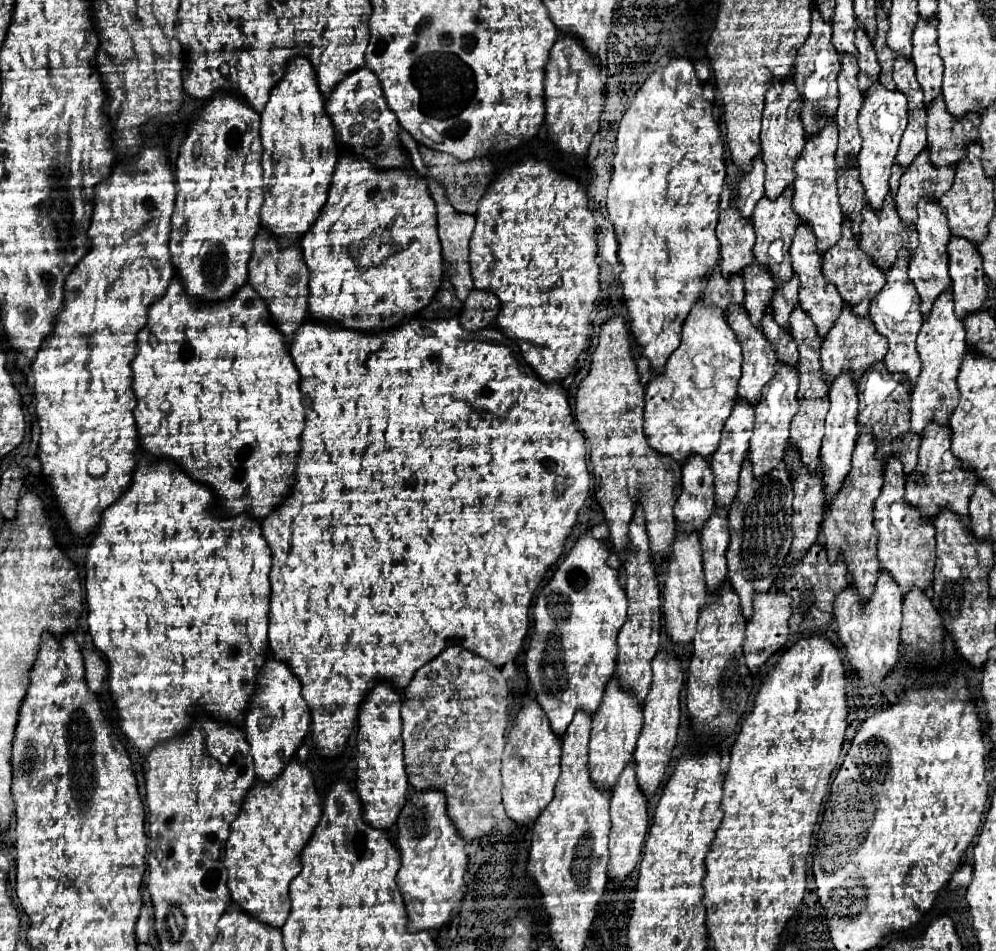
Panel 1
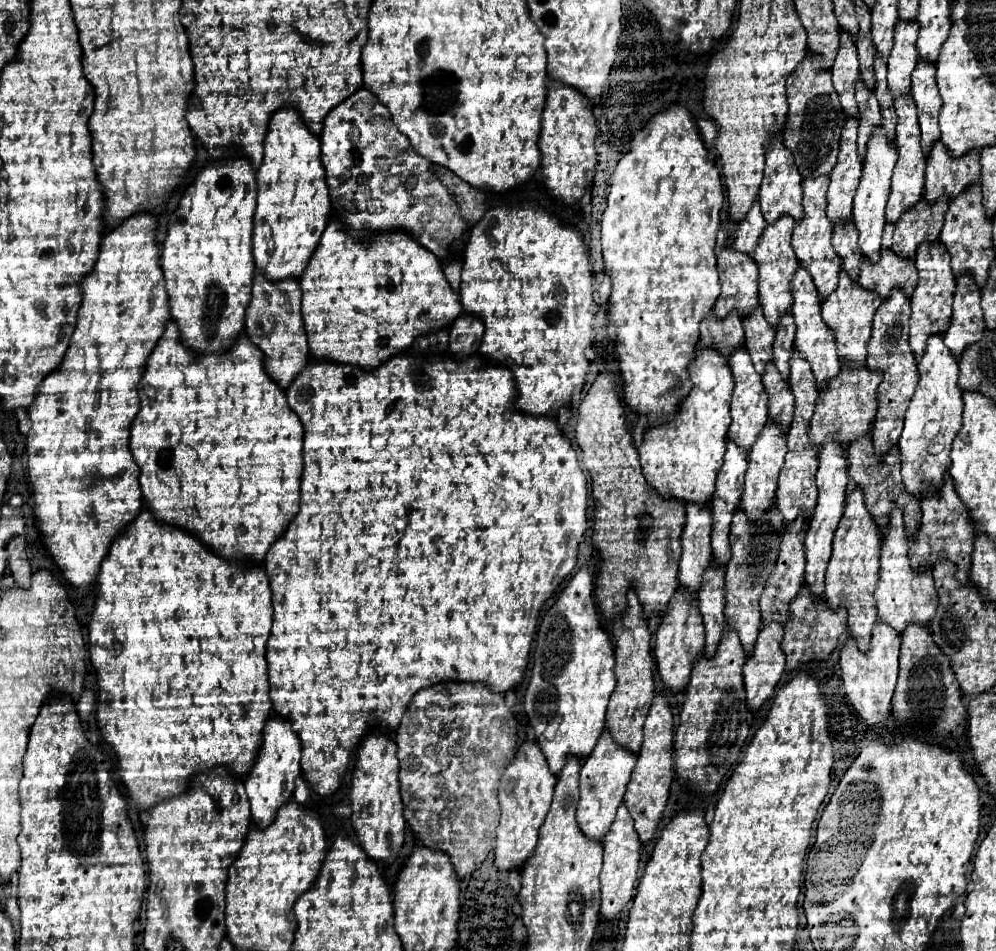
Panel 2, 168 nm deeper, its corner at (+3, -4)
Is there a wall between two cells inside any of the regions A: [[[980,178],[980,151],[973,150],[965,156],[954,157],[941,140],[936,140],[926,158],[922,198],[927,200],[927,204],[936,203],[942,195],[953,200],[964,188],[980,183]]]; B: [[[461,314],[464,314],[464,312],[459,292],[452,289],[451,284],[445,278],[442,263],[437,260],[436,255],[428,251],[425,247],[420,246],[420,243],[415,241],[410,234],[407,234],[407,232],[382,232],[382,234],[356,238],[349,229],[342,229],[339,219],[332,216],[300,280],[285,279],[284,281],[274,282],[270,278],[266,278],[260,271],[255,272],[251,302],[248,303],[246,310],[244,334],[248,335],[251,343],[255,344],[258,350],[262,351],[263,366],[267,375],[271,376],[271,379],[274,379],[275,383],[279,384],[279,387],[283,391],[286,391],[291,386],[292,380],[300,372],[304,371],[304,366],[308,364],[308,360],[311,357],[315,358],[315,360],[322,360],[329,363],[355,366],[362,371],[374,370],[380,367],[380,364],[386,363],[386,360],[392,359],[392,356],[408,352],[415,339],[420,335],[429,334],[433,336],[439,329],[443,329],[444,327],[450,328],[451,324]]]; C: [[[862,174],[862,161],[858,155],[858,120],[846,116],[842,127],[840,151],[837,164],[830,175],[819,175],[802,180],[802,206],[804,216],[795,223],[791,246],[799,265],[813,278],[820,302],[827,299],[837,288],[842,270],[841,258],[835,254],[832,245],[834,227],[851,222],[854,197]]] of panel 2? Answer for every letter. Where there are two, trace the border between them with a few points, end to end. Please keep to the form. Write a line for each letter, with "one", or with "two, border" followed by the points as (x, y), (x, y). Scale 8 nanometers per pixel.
A: one
B: two, border (300, 280), (300, 315), (306, 333), (308, 352), (311, 356)
C: two, border (830, 175), (825, 194), (825, 212), (833, 227)

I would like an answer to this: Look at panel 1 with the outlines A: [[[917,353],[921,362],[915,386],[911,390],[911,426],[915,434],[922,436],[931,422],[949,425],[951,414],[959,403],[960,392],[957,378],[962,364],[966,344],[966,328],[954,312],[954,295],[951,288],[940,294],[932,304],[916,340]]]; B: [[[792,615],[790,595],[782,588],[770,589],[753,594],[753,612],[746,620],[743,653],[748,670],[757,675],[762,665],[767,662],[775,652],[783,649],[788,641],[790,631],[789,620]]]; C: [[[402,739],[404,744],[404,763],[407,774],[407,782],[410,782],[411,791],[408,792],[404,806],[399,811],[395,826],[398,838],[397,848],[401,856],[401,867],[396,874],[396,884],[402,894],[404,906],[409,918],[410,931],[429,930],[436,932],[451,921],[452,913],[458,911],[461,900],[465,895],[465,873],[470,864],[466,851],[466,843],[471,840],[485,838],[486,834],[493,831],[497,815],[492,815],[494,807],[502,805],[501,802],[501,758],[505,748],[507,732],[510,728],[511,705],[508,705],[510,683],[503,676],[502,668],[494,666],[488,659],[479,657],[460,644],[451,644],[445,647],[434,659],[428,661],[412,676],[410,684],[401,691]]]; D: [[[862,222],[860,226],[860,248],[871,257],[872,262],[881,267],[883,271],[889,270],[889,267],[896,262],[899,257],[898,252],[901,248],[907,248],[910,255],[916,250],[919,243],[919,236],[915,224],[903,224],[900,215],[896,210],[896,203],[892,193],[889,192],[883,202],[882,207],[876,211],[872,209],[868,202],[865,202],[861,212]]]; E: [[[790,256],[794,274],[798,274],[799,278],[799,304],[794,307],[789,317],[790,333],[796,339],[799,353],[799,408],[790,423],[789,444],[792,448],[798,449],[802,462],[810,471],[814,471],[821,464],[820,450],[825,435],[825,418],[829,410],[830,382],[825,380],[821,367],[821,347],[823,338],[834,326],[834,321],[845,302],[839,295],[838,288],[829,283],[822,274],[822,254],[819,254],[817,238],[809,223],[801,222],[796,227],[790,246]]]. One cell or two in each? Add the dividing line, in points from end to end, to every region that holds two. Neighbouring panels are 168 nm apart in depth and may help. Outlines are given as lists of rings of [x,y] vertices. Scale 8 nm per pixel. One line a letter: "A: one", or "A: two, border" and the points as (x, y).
A: one
B: one
C: two, border (411, 790), (437, 789), (445, 797), (446, 814), (466, 842)
D: one
E: two, border (799, 303), (799, 306), (811, 318), (817, 332), (823, 337)

